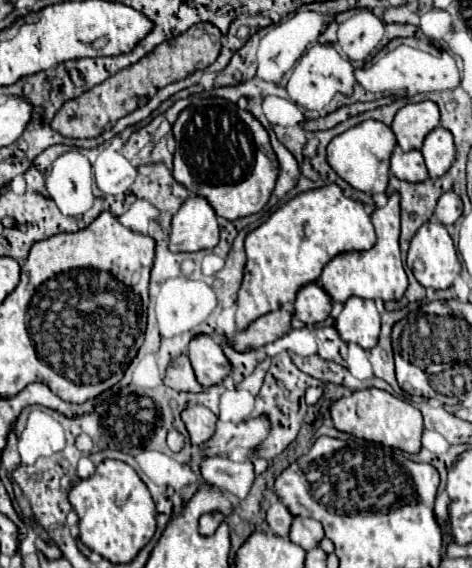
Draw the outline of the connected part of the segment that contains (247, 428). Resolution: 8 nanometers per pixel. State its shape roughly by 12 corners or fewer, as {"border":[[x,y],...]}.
{"border":[[266,414],[238,422],[218,420],[216,434],[192,458],[228,456],[234,448],[254,448],[270,434]]}

